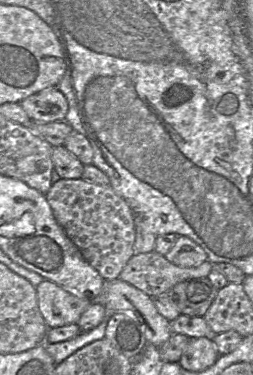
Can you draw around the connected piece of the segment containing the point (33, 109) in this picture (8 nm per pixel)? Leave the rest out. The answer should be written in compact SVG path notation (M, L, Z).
M56 86L30 95L20 104L34 122L63 121L68 111L68 102Z

